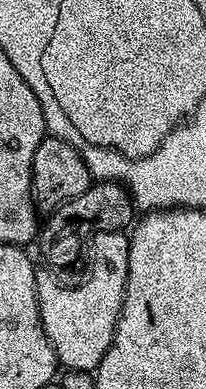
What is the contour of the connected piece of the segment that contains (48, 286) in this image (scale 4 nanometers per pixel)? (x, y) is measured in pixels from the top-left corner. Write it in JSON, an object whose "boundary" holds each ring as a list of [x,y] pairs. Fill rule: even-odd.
{"boundary":[[[125,231],[96,232],[89,237],[88,244],[90,244],[90,273],[86,276],[86,285],[83,288],[58,288],[57,282],[49,276],[51,275],[49,271],[46,271],[47,273],[39,271],[37,273],[38,305],[44,334],[48,334],[52,342],[59,365],[66,370],[93,373],[112,342],[118,325],[118,316],[122,313],[122,296],[126,293],[126,279],[128,278],[130,237]]]}

